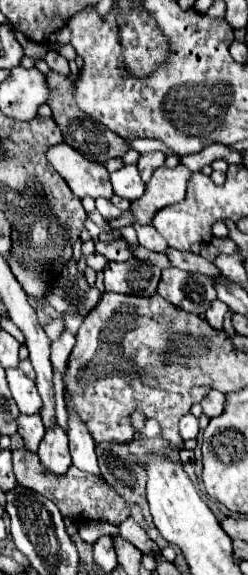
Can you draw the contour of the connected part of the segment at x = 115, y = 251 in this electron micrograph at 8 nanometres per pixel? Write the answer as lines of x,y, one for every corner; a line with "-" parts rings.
118,238
118,240
110,242
110,244
98,242
96,244
96,252
104,254
108,260
116,260
116,262
124,262
124,260
128,260
132,256
130,250
126,248
126,242
122,238

